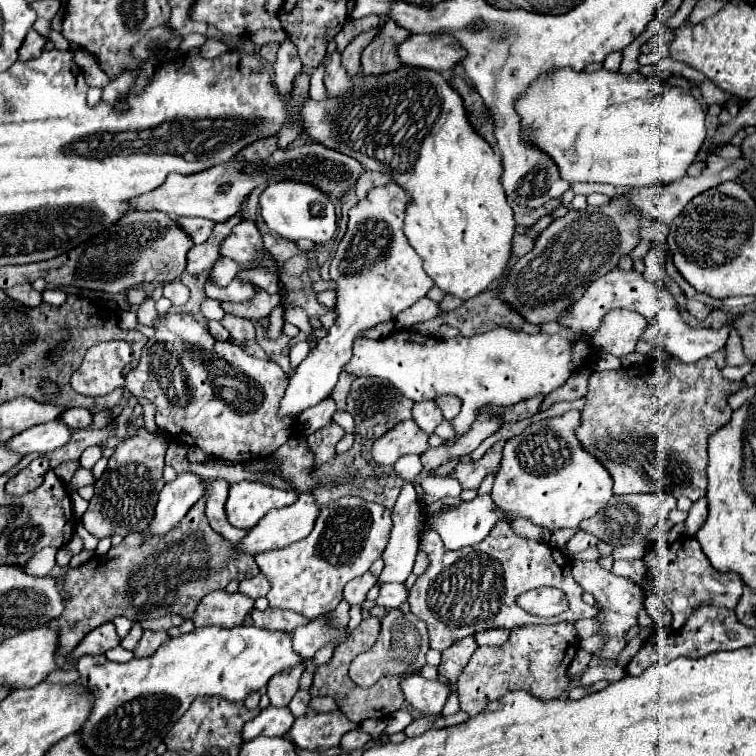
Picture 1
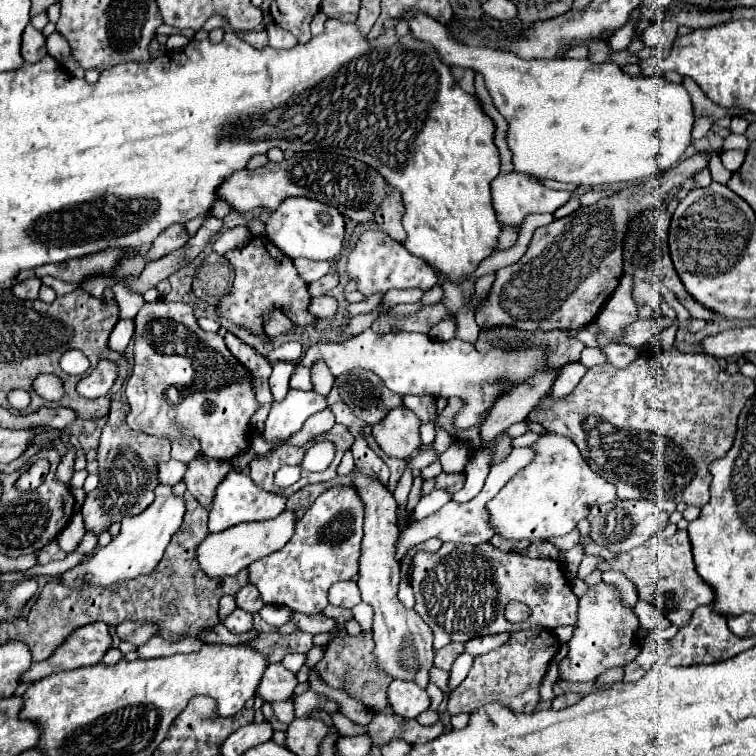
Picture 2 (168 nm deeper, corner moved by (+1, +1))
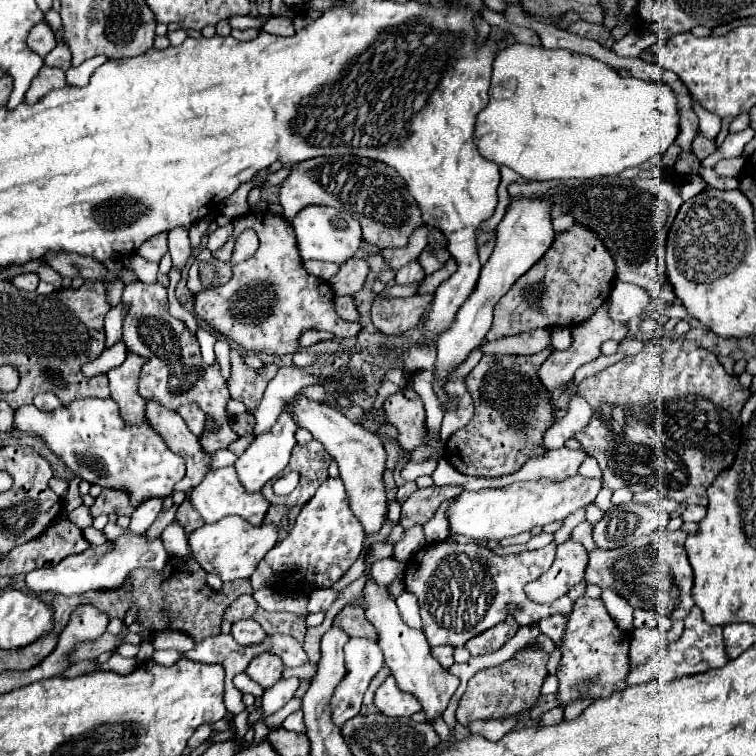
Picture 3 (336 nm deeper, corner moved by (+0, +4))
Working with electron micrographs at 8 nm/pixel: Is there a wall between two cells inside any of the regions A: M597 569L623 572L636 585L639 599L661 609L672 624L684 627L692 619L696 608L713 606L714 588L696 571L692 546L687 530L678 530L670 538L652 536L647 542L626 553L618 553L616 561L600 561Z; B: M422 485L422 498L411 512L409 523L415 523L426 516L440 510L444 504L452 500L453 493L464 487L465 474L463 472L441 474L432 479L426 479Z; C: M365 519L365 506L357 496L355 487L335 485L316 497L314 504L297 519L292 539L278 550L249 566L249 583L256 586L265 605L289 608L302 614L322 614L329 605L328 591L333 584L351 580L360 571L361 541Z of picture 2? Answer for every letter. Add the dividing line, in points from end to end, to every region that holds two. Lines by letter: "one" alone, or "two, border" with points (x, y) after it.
A: one
B: two, border (452, 493), (437, 487), (422, 495)
C: one

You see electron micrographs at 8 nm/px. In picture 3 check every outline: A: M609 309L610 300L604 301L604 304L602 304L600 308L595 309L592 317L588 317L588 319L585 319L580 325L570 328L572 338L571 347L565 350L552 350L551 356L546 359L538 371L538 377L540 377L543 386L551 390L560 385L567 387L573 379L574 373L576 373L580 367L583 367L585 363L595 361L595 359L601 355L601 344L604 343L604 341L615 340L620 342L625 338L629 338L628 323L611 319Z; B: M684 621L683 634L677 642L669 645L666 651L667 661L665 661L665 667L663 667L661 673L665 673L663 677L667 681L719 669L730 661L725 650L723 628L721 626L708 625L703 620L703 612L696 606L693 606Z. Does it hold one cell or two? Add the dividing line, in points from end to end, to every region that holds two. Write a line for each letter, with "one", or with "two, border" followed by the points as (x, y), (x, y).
A: one
B: one

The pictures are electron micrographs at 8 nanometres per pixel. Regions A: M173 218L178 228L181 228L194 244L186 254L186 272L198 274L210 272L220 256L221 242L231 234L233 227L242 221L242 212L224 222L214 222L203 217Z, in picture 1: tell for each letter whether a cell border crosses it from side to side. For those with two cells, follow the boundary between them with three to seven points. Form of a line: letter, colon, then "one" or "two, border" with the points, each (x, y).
A: two, border (216, 222), (209, 236), (203, 242), (194, 245)

